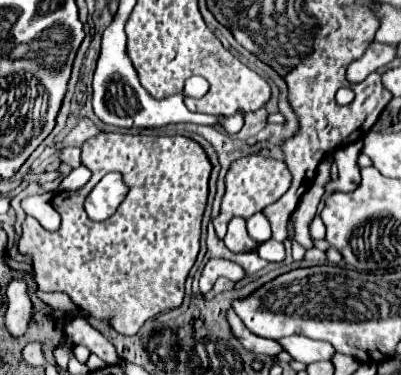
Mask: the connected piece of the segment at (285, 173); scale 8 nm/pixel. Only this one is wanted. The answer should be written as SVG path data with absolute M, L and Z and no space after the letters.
M250 155L250 157L242 157L238 161L232 163L228 175L226 175L226 195L222 199L222 209L218 219L212 219L216 235L222 239L226 233L226 225L232 217L252 217L254 213L262 211L266 205L278 201L290 187L292 177L288 167L282 161L274 161L274 159L266 159L260 155Z

